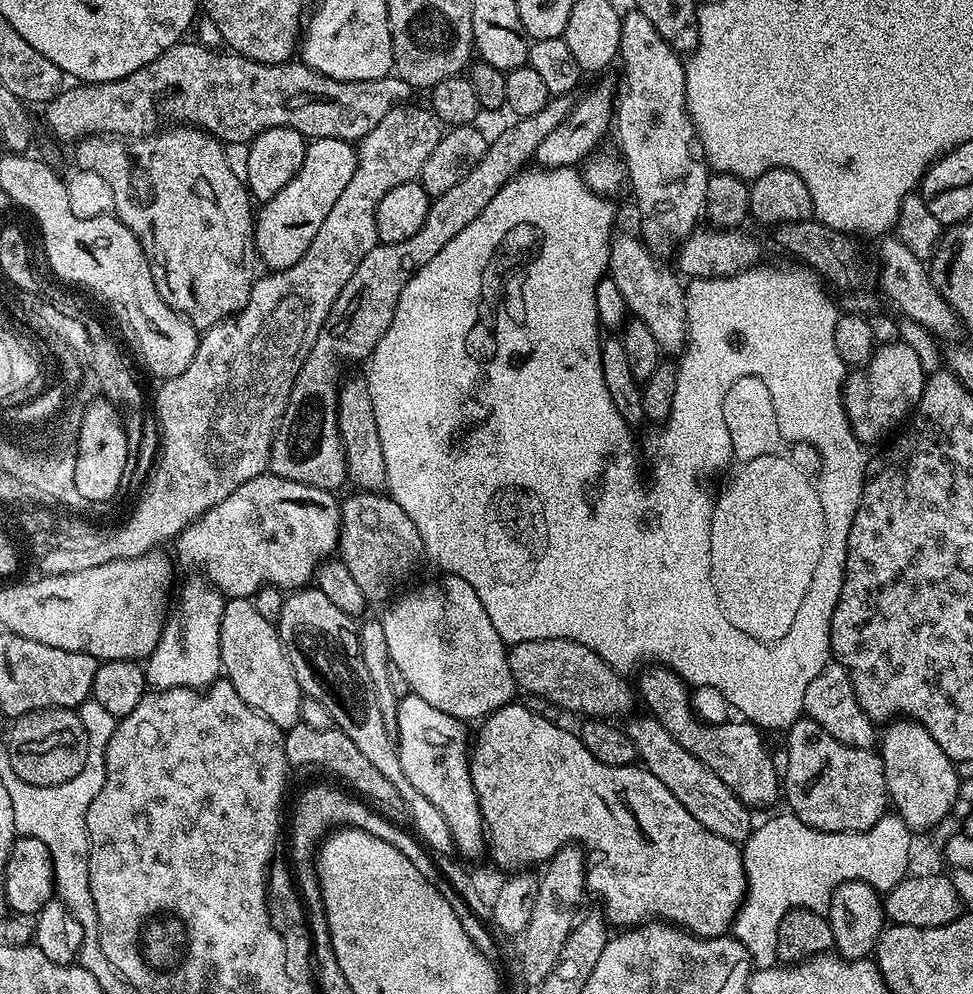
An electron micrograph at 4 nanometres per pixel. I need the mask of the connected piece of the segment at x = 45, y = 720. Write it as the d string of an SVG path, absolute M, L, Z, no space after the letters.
M41 708L39 712L27 712L25 716L15 717L11 724L7 767L18 778L22 778L22 782L37 784L39 788L50 788L74 778L78 770L82 770L88 753L88 732L82 726L79 711L70 708Z

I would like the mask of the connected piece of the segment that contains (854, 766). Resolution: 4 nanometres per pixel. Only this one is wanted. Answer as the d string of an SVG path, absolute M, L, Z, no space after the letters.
M801 718L787 729L788 761L782 764L782 796L790 807L791 815L800 819L806 826L820 832L869 832L890 808L884 757L872 748L855 748L846 746L826 734L818 722Z

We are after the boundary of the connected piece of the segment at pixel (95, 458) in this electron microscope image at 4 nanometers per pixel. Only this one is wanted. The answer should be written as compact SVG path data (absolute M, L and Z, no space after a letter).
M98 398L93 399L93 404L85 406L76 430L80 443L74 447L80 458L78 465L81 469L81 478L79 478L81 491L84 491L92 500L101 500L105 496L111 496L114 490L120 492L124 471L128 468L128 455L130 455L127 430L121 409L110 402L102 402Z

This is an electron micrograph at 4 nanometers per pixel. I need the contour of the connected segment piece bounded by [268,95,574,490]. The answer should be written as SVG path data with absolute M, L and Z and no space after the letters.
M571 95L553 96L537 116L526 116L517 119L516 124L504 128L488 141L488 149L482 158L450 190L435 197L429 203L426 222L414 238L406 238L406 242L377 243L358 262L356 272L348 279L346 286L338 294L328 311L328 317L319 325L320 337L311 341L306 355L299 361L298 371L294 376L292 393L288 395L288 405L280 425L272 439L272 448L268 451L268 467L271 475L281 476L299 484L309 484L315 488L345 487L348 479L344 443L340 437L338 424L338 406L340 405L340 364L347 360L367 361L376 343L392 321L392 312L400 297L404 284L421 264L430 262L454 234L458 234L478 218L478 214L498 194L503 184L507 184L513 176L525 167L524 164L533 159L546 134L561 127L571 117L574 100Z

